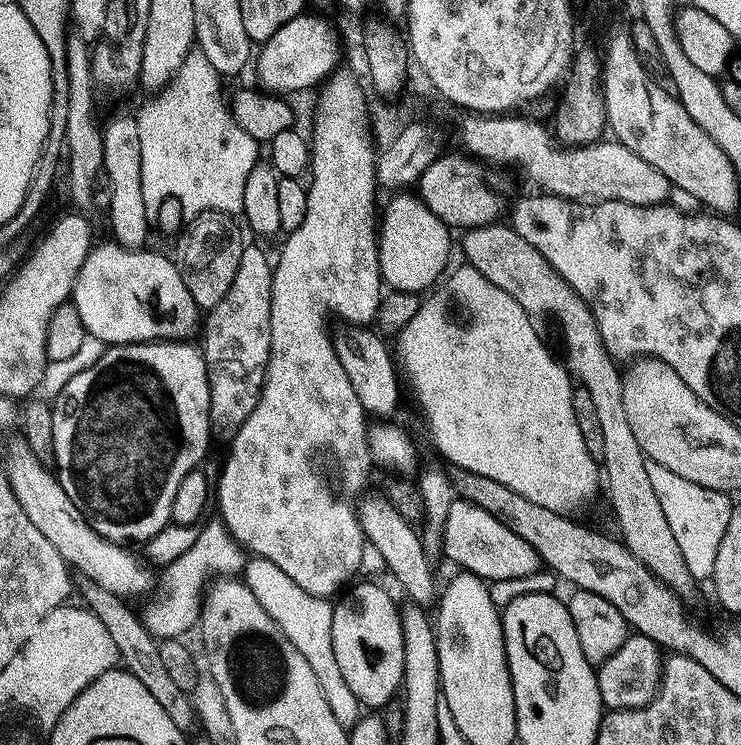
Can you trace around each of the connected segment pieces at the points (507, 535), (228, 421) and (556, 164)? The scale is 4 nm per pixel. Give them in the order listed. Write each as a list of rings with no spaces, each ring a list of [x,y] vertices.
[[[463,498],[453,499],[450,506],[444,527],[443,555],[449,556],[457,564],[457,569],[471,572],[485,582],[526,580],[535,577],[536,571],[542,568],[538,550],[534,550],[526,538],[518,538],[518,534],[514,534],[510,526],[498,522],[494,514],[488,514],[482,506]]]
[[[252,242],[245,243],[242,262],[238,262],[238,274],[230,282],[230,290],[218,306],[207,313],[202,324],[204,344],[202,355],[208,371],[210,386],[211,431],[224,442],[230,442],[236,431],[254,414],[254,406],[260,401],[264,375],[270,358],[270,302],[272,301],[273,261]]]
[[[468,114],[460,124],[460,140],[464,143],[463,151],[467,155],[483,162],[485,165],[513,164],[532,184],[537,184],[541,193],[550,196],[561,196],[563,200],[577,202],[599,202],[601,200],[621,200],[636,206],[663,204],[669,199],[673,189],[672,183],[662,174],[662,170],[654,170],[650,162],[638,158],[634,150],[622,146],[612,138],[601,138],[594,144],[577,144],[562,146],[551,131],[548,132],[540,124],[532,120],[523,120],[520,114]]]

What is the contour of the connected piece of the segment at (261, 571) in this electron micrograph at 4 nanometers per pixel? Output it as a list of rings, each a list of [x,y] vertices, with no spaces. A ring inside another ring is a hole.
[[[252,556],[245,563],[242,579],[248,588],[258,598],[262,610],[274,618],[274,622],[298,646],[302,658],[310,662],[310,670],[314,670],[314,678],[318,678],[318,686],[322,686],[322,694],[326,694],[326,702],[330,702],[330,710],[334,710],[334,718],[345,726],[351,726],[360,719],[362,705],[360,699],[350,690],[346,678],[342,678],[342,670],[338,667],[338,661],[334,659],[334,642],[332,641],[332,609],[331,599],[306,594],[294,578],[282,574],[274,562],[270,562],[261,556]]]

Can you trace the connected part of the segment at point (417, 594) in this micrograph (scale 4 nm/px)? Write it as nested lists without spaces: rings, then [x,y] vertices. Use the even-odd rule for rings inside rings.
[[[387,495],[372,496],[361,499],[358,504],[360,525],[364,531],[364,539],[380,551],[386,567],[392,571],[392,576],[404,587],[404,592],[409,601],[423,606],[432,606],[438,600],[438,584],[436,576],[432,573],[430,558],[424,553],[420,541],[420,533],[398,510],[388,501]],[[413,528],[413,529],[412,529]]]

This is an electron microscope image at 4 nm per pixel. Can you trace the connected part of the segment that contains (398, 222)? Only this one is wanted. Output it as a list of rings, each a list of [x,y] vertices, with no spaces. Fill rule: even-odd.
[[[408,194],[393,195],[389,199],[392,201],[385,208],[383,205],[382,208],[382,219],[378,224],[380,274],[383,283],[389,289],[420,294],[424,292],[423,288],[431,289],[445,275],[449,267],[448,235],[450,235],[450,229],[420,201],[419,195],[404,195]]]

